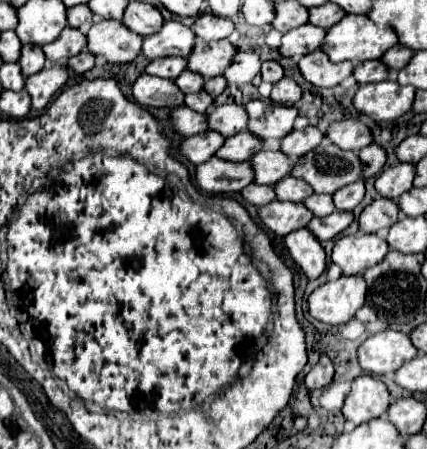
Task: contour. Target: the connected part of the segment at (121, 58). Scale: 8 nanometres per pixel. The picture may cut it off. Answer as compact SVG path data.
M102 19L94 23L86 37L88 37L86 49L94 55L106 57L110 63L130 63L142 53L142 35L134 35L134 31L130 31L122 21L116 19Z

